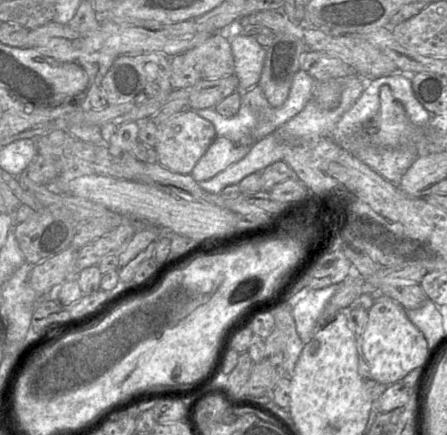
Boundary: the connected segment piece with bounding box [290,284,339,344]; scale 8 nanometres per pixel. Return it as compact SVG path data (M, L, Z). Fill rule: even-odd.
M339 284L319 290L309 290L302 295L290 297L294 301L292 314L296 331L303 344L309 342L317 329L318 320L330 298L337 292Z

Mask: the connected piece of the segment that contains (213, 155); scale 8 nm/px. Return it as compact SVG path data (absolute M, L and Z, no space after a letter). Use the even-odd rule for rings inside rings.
M216 136L193 168L191 175L198 183L209 180L243 159L248 154L250 146L236 144L228 138Z

